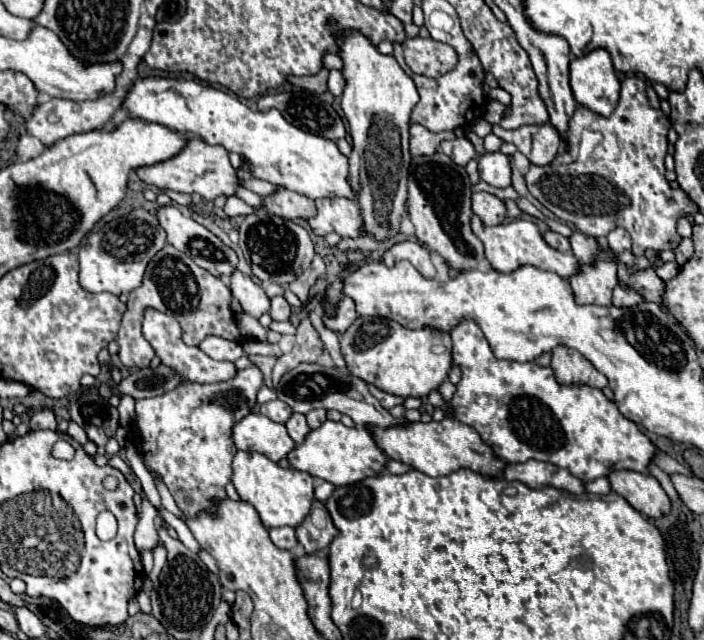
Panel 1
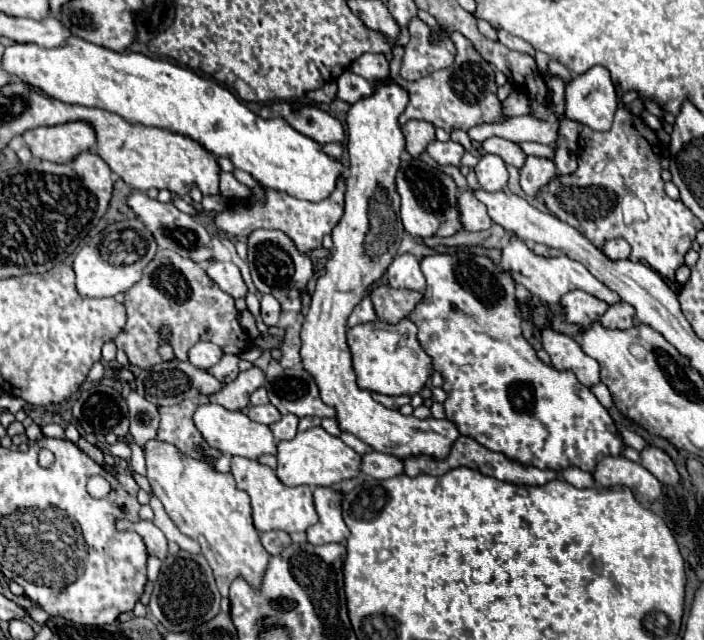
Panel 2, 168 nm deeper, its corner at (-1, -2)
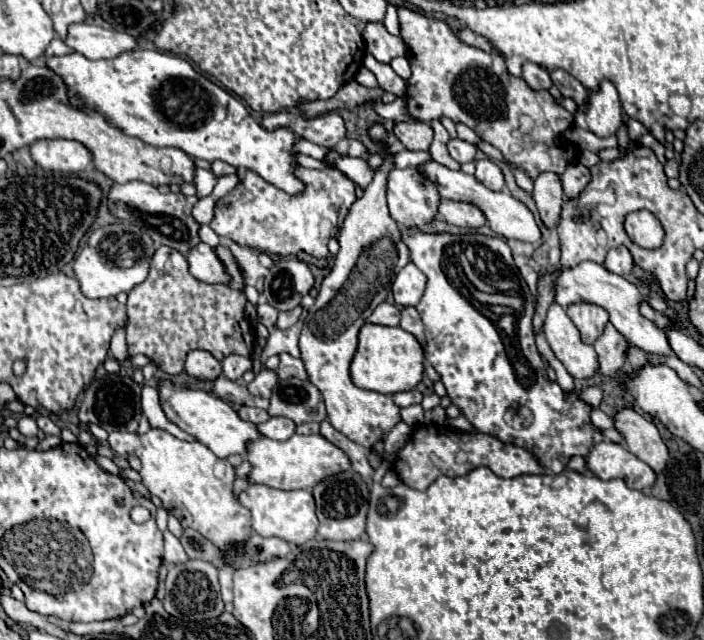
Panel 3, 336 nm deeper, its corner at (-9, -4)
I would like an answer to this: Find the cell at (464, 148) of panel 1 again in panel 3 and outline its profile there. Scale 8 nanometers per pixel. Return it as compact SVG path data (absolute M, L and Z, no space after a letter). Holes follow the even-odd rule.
M451 138L447 142L447 148L449 148L449 154L459 162L459 164L465 164L465 162L473 162L475 160L475 152L477 148L465 140L459 140L459 138Z

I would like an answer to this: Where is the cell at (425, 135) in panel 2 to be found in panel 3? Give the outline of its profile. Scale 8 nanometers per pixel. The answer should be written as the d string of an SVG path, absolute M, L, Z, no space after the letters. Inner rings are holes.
M401 122L395 124L393 134L401 140L407 150L429 150L433 130L425 122Z

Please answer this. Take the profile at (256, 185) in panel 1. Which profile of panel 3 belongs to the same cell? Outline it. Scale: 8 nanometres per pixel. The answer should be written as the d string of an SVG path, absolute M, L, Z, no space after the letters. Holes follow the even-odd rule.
M197 168L197 170L195 170L195 180L193 180L193 184L195 184L195 188L197 188L197 198L207 196L209 192L205 192L205 190L213 190L215 182L217 182L217 178L215 178L209 170Z

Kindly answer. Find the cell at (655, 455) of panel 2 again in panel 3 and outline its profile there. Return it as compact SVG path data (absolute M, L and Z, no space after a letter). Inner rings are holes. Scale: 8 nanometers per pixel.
M623 408L613 416L615 430L625 438L625 446L639 460L661 472L669 462L669 452L657 426L633 408Z

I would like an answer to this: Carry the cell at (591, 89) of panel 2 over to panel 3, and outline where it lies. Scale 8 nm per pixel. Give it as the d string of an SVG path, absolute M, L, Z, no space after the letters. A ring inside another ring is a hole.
M601 82L599 90L591 94L589 102L579 106L575 114L575 126L593 132L599 138L613 136L621 126L623 108L619 102L619 94L611 82Z

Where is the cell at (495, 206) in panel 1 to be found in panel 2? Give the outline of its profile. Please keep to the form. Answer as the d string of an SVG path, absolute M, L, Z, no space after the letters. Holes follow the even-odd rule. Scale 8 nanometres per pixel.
M471 190L459 194L459 206L461 206L461 224L465 230L489 230L493 226L493 220L487 216L487 208L483 208L483 202L475 200L475 194Z

